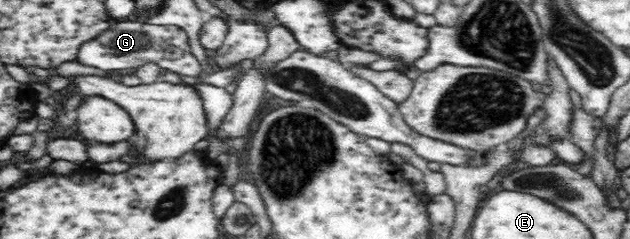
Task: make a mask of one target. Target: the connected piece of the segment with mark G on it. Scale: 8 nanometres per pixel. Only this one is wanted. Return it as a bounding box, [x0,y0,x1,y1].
[75,18,203,76]

